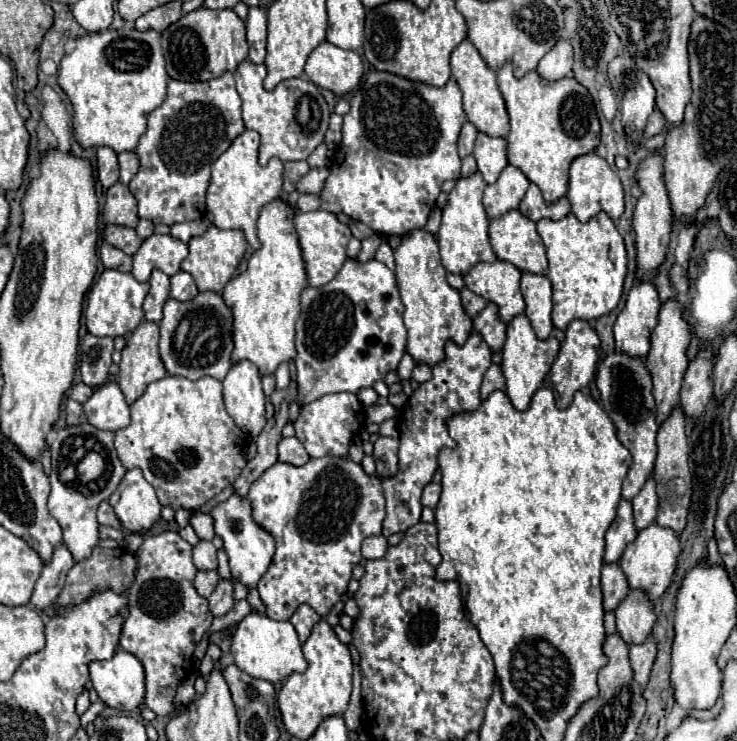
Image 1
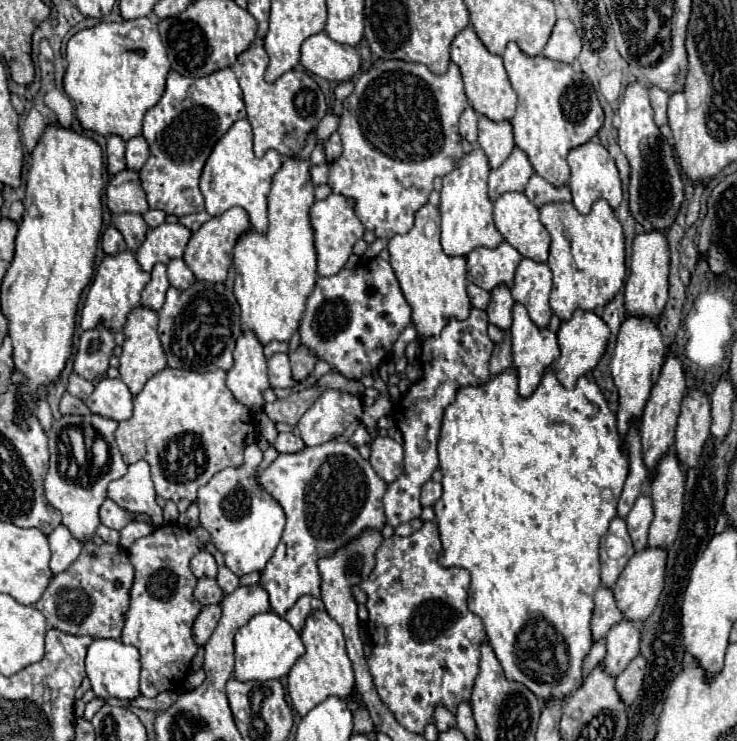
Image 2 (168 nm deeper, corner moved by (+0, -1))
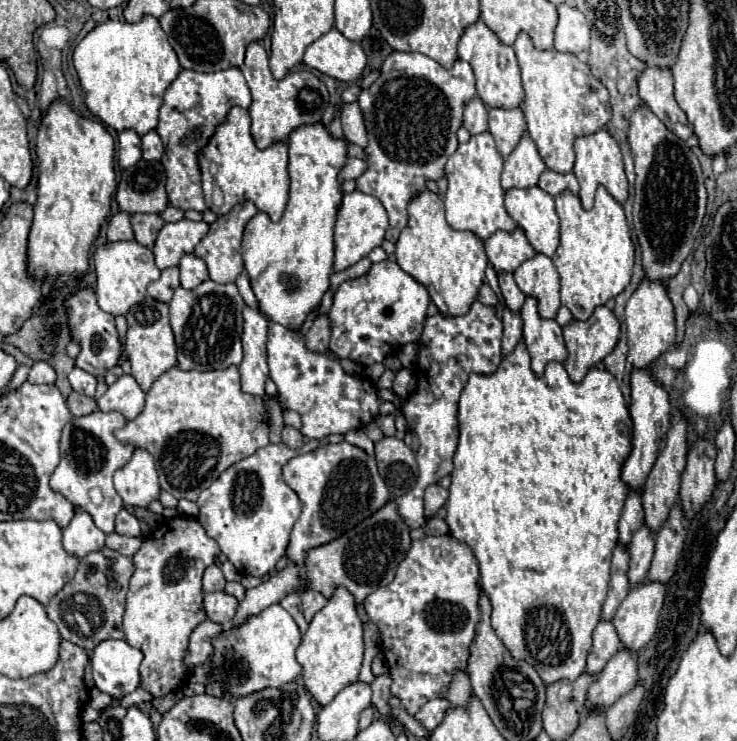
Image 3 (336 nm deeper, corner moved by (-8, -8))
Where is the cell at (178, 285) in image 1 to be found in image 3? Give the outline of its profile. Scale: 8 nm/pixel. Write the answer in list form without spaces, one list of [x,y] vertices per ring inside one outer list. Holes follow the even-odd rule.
[[[185,254],[181,258],[179,268],[181,268],[181,286],[187,288],[187,290],[197,288],[201,282],[205,282],[209,278],[205,260],[201,260],[195,254]]]

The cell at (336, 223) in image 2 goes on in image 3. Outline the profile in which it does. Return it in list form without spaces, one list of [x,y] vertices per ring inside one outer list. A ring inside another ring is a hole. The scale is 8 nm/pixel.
[[[359,190],[345,194],[343,204],[337,214],[337,224],[335,224],[335,272],[341,272],[361,258],[365,258],[375,246],[381,246],[385,232],[389,228],[389,218],[383,208],[383,204],[369,194],[363,194]]]

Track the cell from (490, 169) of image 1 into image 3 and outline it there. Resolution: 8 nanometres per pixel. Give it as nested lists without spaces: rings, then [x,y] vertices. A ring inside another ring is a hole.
[[[491,108],[489,110],[489,132],[495,138],[501,156],[509,156],[519,144],[523,132],[527,130],[523,110],[517,108]]]

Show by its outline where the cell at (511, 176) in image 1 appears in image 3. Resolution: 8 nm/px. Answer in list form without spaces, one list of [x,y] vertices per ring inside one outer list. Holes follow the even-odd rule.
[[[525,132],[523,138],[519,140],[517,148],[505,158],[501,186],[503,186],[503,190],[537,186],[537,180],[545,168],[547,166],[545,166],[543,158],[539,156],[535,142]]]

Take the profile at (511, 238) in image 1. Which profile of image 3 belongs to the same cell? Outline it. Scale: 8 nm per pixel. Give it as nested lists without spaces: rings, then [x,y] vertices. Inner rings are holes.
[[[533,186],[533,188],[509,188],[505,192],[505,208],[513,216],[517,226],[521,226],[525,230],[525,236],[529,238],[531,246],[537,252],[547,254],[547,256],[555,254],[555,250],[559,246],[559,216],[555,212],[553,196],[549,196],[539,186]]]

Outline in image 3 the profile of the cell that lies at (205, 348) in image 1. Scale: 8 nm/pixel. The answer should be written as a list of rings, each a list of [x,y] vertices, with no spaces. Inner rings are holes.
[[[213,280],[201,282],[193,290],[177,288],[169,302],[171,326],[177,342],[177,360],[183,370],[221,370],[241,364],[241,332],[243,332],[243,298],[237,286],[217,284]]]

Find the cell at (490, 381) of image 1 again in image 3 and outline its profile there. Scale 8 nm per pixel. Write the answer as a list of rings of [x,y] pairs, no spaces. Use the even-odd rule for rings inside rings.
[[[509,308],[503,310],[503,354],[511,352],[521,340],[521,316]]]

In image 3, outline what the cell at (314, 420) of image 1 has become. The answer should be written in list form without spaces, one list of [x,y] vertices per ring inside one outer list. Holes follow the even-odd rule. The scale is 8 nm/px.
[[[269,322],[267,364],[269,376],[277,386],[277,400],[281,408],[301,414],[301,432],[307,438],[321,440],[329,434],[345,434],[359,426],[365,428],[379,416],[379,396],[375,384],[369,378],[347,374],[333,352],[309,352],[301,330]]]

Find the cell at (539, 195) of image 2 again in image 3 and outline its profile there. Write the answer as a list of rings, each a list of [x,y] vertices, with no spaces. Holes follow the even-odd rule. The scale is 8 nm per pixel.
[[[545,170],[539,178],[539,186],[549,192],[551,196],[557,196],[561,194],[563,190],[571,190],[573,194],[579,192],[579,184],[577,184],[577,178],[573,172],[567,172],[567,174],[559,174],[559,172],[553,172],[553,170]]]

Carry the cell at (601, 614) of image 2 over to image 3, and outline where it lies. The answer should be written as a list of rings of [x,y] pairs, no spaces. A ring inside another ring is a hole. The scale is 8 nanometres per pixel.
[[[599,622],[593,632],[593,646],[587,656],[587,674],[601,674],[605,664],[615,656],[617,648],[621,648],[619,636],[611,622]]]

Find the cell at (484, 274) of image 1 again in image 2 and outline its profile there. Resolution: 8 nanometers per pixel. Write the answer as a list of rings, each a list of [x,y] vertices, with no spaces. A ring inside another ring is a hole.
[[[501,243],[497,249],[477,247],[467,255],[467,281],[491,291],[497,285],[513,287],[513,273],[523,257],[509,245]]]

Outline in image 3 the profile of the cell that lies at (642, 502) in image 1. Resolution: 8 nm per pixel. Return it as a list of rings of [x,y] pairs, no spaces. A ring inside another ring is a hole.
[[[641,526],[629,546],[629,584],[633,588],[633,584],[641,584],[641,580],[647,580],[647,572],[649,572],[649,564],[653,560],[653,532],[647,526]]]

